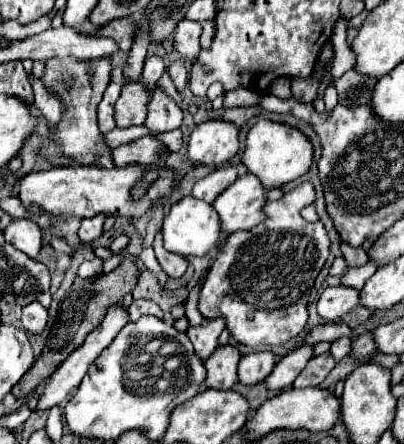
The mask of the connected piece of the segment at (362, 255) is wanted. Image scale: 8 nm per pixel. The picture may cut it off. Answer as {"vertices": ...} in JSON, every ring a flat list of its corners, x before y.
{"vertices":[[342,242,342,254,344,254,344,260,348,262,348,266,362,266,368,262,368,254,362,248,350,248,344,242]]}

